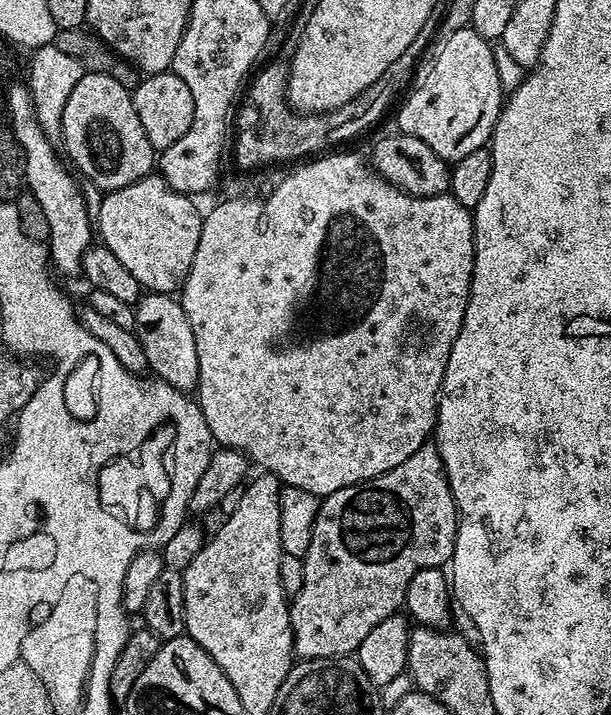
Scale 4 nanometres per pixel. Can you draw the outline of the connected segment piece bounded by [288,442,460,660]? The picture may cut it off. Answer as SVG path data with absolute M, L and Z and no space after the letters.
M426 442L402 466L394 466L386 474L378 474L378 478L370 478L366 482L358 482L354 486L346 486L342 490L334 490L334 494L323 497L320 500L320 508L314 518L314 526L310 534L310 546L302 557L304 569L302 570L302 586L298 594L291 597L288 613L290 614L290 626L292 627L292 650L300 660L313 660L314 658L334 658L335 656L352 656L359 648L362 638L378 626L388 616L395 616L404 608L406 598L406 586L418 570L430 570L431 568L444 568L451 561L454 554L454 542L460 516L456 513L454 494L450 488L448 474L444 469L442 458L438 454L435 443Z

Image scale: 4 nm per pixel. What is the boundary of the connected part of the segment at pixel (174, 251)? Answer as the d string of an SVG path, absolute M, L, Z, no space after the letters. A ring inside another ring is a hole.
M149 174L130 186L103 193L99 239L138 278L141 289L175 293L183 289L194 250L198 250L202 212L196 209L196 203L193 197L175 192L159 174Z

